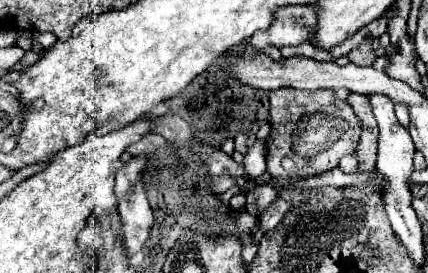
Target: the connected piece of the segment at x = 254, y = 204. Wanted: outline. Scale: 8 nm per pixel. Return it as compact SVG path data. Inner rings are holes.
M258 185L246 195L246 211L254 217L262 215L262 211L278 197L278 193L270 185Z

